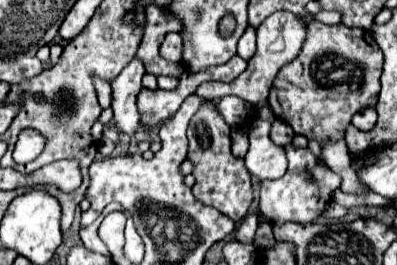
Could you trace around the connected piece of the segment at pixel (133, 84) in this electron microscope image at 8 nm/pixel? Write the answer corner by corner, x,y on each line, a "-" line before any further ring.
131,59
127,67
113,79
113,119
117,121
117,127
133,135
139,129
139,109
135,107
135,99
141,91
141,77
145,75
145,67
141,59

